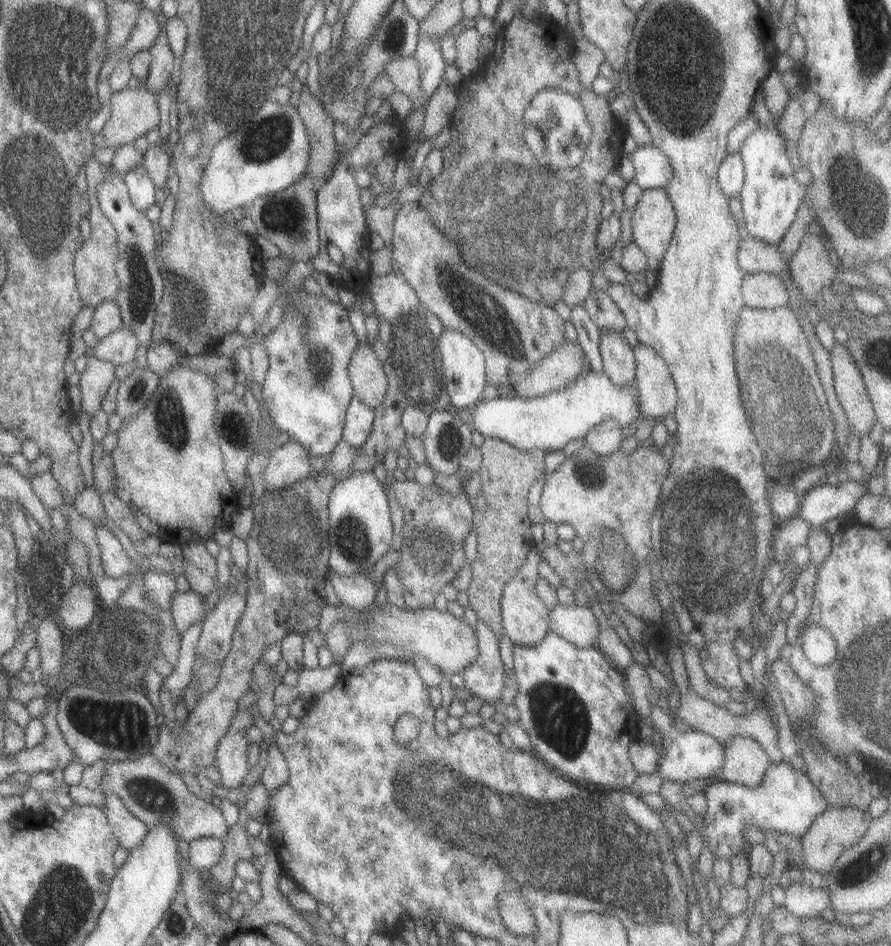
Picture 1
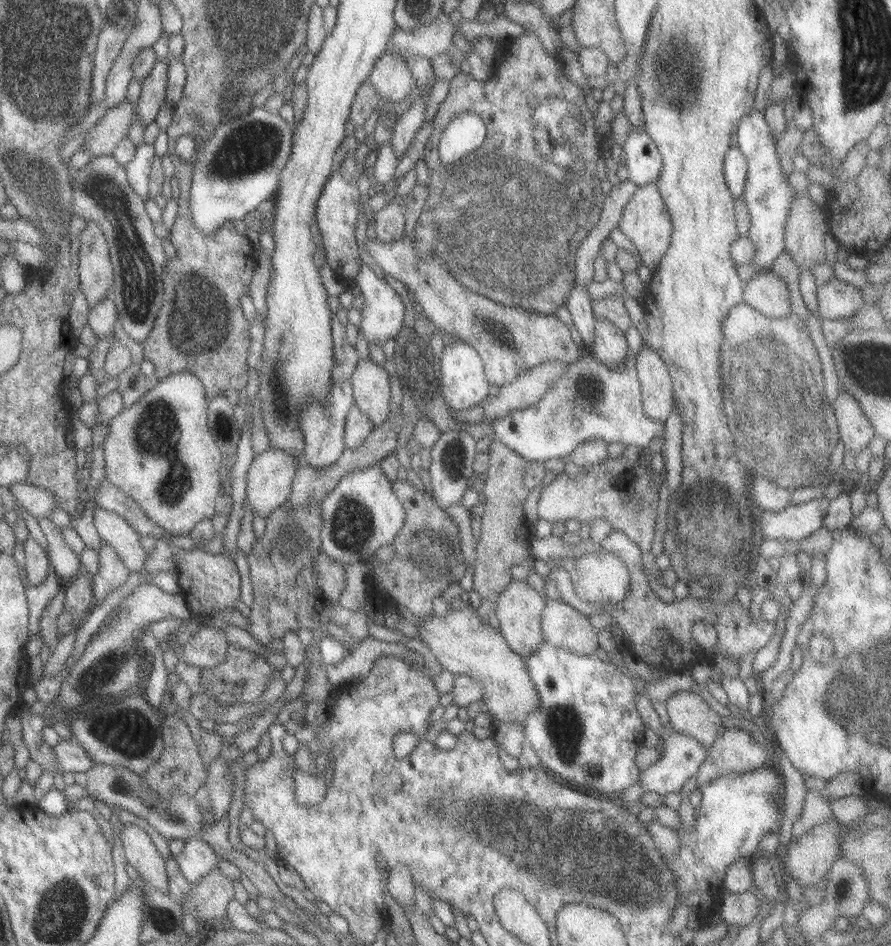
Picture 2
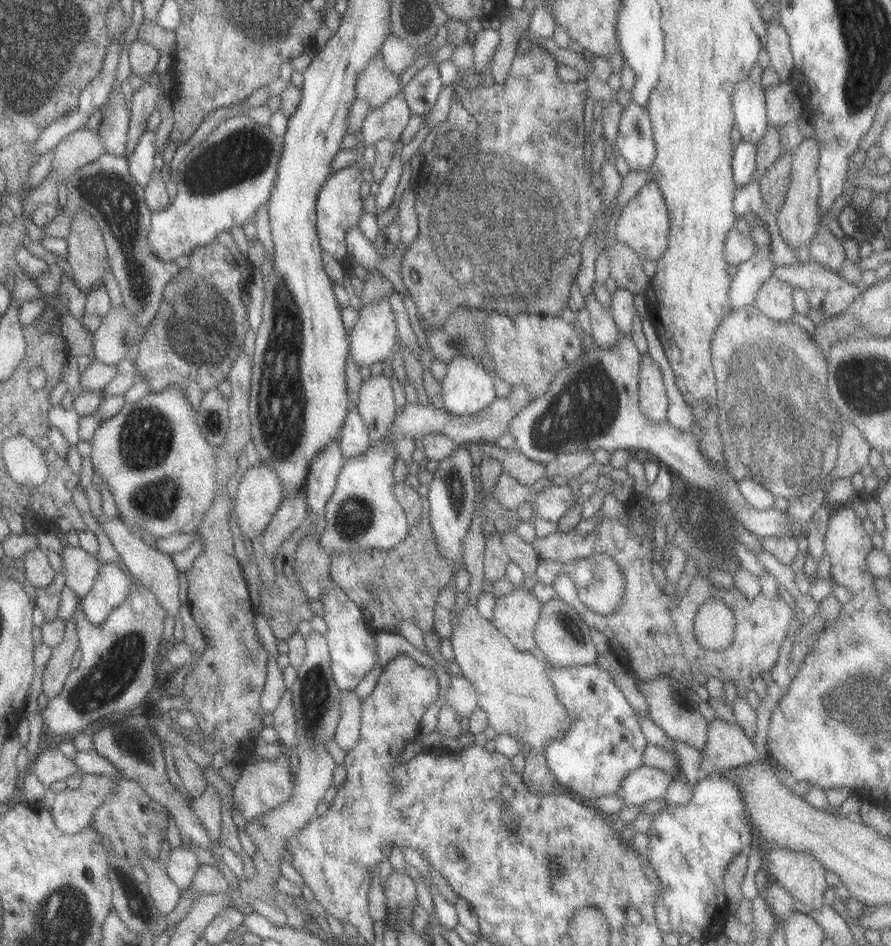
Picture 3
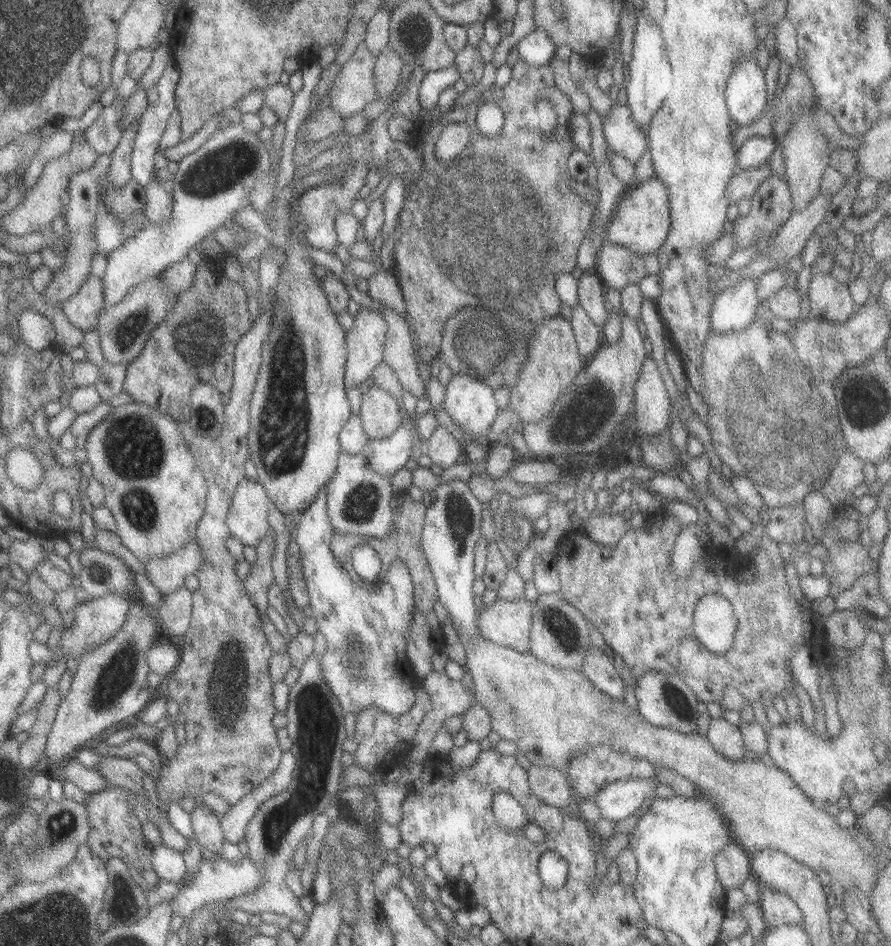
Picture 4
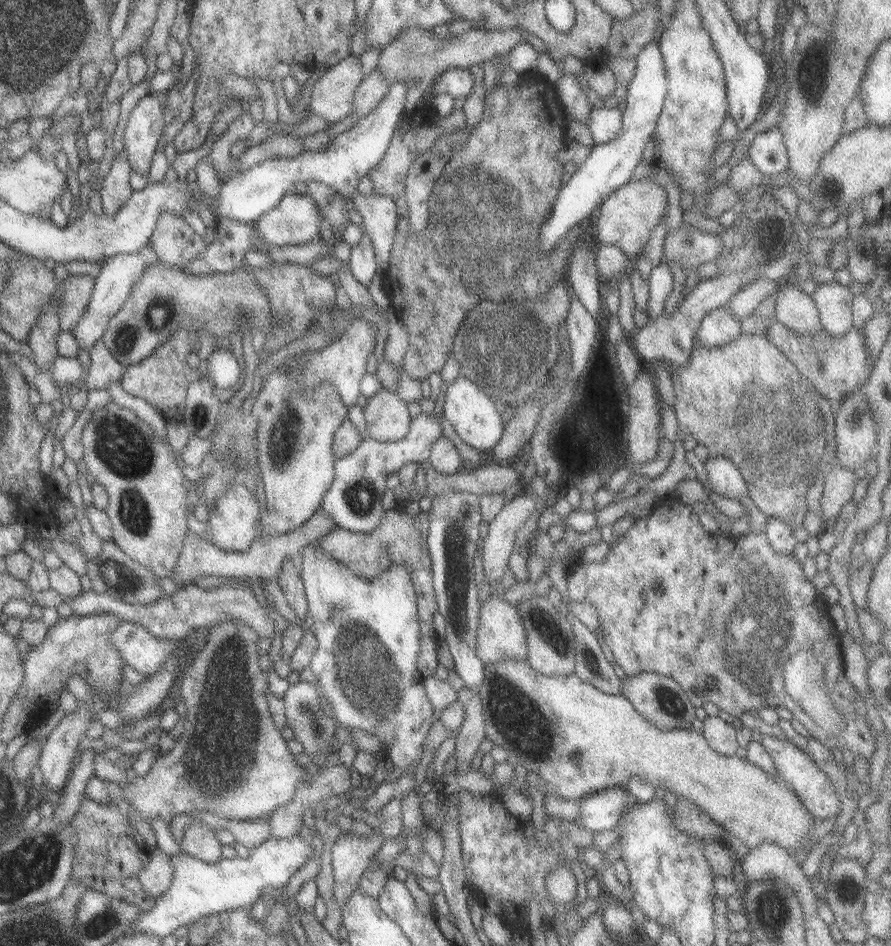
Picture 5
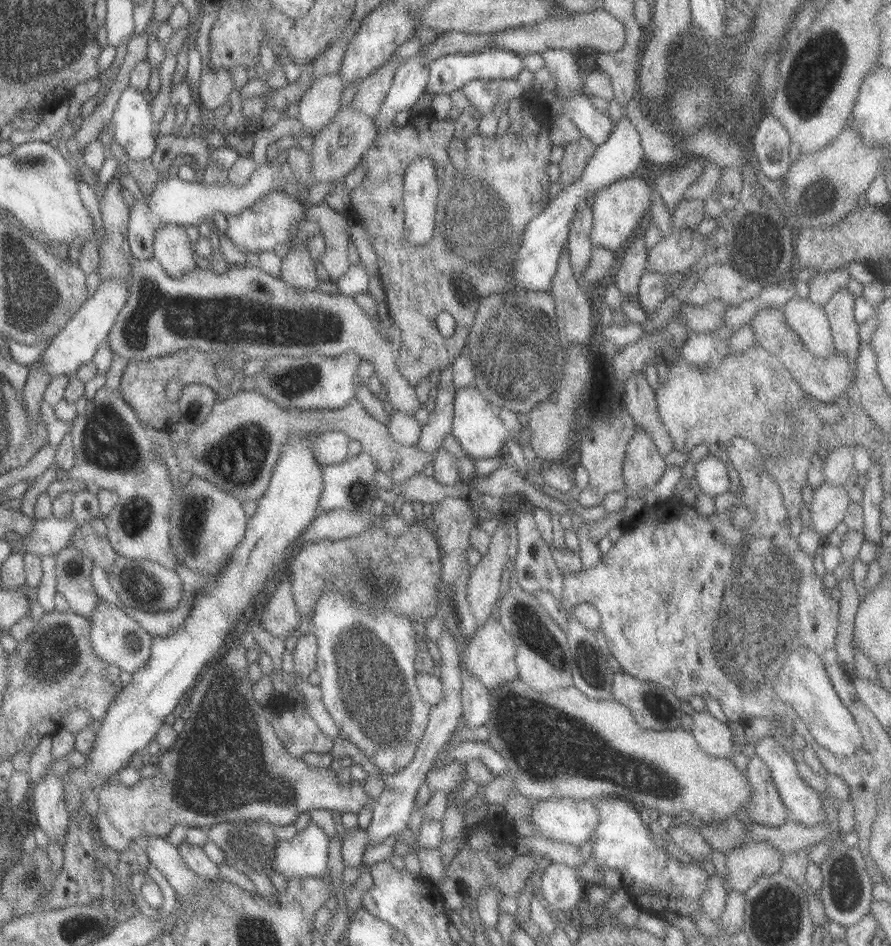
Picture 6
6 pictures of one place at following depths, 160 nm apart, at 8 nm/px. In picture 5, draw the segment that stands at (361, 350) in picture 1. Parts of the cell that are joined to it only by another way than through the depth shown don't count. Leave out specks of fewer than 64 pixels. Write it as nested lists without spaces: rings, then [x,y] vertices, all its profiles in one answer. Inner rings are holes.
[[[382,389],[365,402],[365,406],[361,408],[365,437],[379,443],[395,442],[405,437],[410,417],[406,403],[399,400],[394,392]]]

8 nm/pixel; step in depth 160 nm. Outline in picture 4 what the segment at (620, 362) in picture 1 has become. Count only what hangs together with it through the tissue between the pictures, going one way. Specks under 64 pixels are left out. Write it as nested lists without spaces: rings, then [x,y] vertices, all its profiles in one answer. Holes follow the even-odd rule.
[[[592,271],[576,272],[576,277],[578,279],[576,290],[578,305],[585,311],[587,318],[601,330],[608,318],[608,312],[603,307],[603,297],[601,297],[602,290],[605,288]]]

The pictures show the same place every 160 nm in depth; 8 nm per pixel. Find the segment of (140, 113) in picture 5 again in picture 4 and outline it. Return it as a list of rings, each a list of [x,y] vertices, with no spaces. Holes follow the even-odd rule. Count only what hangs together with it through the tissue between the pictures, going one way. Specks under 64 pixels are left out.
[[[173,62],[167,63],[164,66],[163,76],[156,82],[157,85],[157,100],[150,104],[136,122],[137,128],[133,141],[132,151],[130,154],[130,180],[133,180],[137,185],[145,187],[151,181],[153,172],[153,154],[156,152],[158,140],[164,131],[167,124],[169,114],[173,110],[174,90],[180,70]]]

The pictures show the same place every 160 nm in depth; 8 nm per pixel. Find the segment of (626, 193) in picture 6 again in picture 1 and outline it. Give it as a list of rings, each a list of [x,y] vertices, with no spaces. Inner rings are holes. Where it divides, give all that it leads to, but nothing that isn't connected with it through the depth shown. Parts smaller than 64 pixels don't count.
[[[665,190],[642,192],[631,211],[633,244],[645,255],[646,269],[656,271],[671,240],[676,220]]]

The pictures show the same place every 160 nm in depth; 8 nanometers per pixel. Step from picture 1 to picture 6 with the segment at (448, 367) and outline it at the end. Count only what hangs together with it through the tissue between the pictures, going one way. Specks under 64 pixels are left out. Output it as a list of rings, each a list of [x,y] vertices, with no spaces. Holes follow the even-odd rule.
[[[474,386],[457,388],[453,397],[453,415],[451,416],[450,434],[459,444],[458,453],[470,459],[489,459],[503,454],[507,440],[514,440],[520,446],[529,446],[529,429],[521,425],[519,434],[509,433],[496,414],[496,408],[487,402]]]

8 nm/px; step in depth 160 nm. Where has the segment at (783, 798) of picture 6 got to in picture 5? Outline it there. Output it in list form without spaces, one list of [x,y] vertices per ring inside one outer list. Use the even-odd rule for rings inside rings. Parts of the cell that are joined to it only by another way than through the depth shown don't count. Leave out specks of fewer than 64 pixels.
[[[761,735],[759,742],[771,757],[777,777],[793,791],[813,821],[826,820],[826,818],[832,818],[838,814],[839,800],[835,791],[808,753],[797,749],[789,741],[780,741],[767,735]]]

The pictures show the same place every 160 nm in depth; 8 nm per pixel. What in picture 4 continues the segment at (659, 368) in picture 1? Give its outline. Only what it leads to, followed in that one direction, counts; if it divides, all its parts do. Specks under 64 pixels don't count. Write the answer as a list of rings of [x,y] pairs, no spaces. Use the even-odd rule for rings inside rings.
[[[651,357],[641,365],[633,384],[633,422],[635,434],[653,437],[669,427],[672,407],[655,363]]]

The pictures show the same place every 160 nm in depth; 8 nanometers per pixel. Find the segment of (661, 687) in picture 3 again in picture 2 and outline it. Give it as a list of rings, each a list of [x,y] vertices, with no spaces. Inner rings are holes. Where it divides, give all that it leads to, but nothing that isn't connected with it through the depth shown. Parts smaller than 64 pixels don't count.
[[[681,689],[671,693],[664,702],[668,726],[677,734],[696,740],[707,750],[721,725],[719,715],[707,707],[699,695]]]

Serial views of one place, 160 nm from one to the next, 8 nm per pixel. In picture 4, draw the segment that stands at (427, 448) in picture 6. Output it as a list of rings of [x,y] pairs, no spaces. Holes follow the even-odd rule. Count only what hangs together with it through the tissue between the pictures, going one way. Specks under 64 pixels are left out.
[[[408,420],[386,438],[369,439],[361,452],[337,456],[335,473],[324,486],[327,517],[335,532],[359,538],[387,539],[392,529],[390,478],[397,470],[405,468],[417,437],[417,427]]]

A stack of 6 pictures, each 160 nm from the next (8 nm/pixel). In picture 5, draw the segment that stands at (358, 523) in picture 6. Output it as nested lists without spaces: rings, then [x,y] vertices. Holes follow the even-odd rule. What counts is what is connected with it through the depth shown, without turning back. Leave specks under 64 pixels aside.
[[[317,510],[311,519],[301,525],[299,529],[275,535],[275,537],[256,537],[248,549],[243,552],[223,552],[205,541],[198,533],[189,531],[185,534],[182,549],[169,577],[184,582],[184,584],[187,584],[189,580],[205,576],[220,576],[232,582],[243,582],[249,578],[264,578],[265,581],[273,581],[278,577],[284,560],[295,558],[297,554],[302,553],[302,548],[319,541],[321,537],[334,528],[337,527],[334,526],[333,522],[321,510]]]

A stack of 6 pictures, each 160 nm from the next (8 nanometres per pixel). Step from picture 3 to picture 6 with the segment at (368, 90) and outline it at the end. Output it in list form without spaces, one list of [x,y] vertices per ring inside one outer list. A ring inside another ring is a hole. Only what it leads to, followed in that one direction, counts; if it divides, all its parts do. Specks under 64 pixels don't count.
[[[326,73],[309,85],[296,103],[296,119],[307,135],[315,134],[329,124],[331,117],[339,110],[342,91],[339,73]]]

